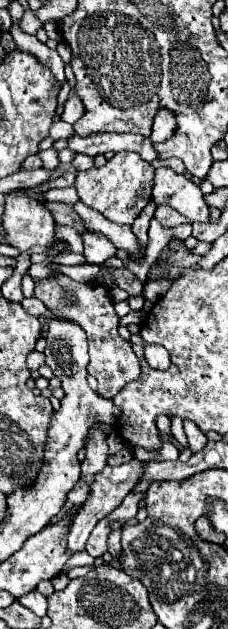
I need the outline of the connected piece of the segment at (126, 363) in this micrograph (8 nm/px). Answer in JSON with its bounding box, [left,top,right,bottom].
[35,276,141,398]

